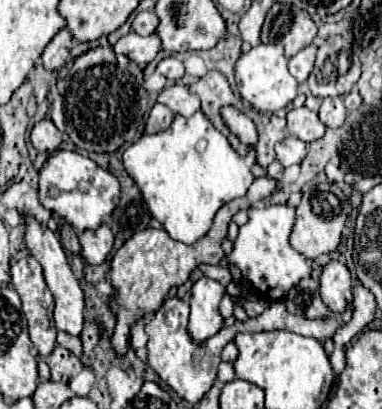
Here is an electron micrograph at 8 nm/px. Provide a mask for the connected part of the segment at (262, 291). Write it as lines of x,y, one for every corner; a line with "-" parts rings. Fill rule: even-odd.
286,204
278,206
260,206
248,210
248,222
240,228
240,234
234,242
234,250
222,258
220,266
236,264
242,272
242,278
260,294
264,300
280,300
292,284
298,284
302,278
308,278
314,270
314,260
302,256
290,246
290,232
294,226
294,208

